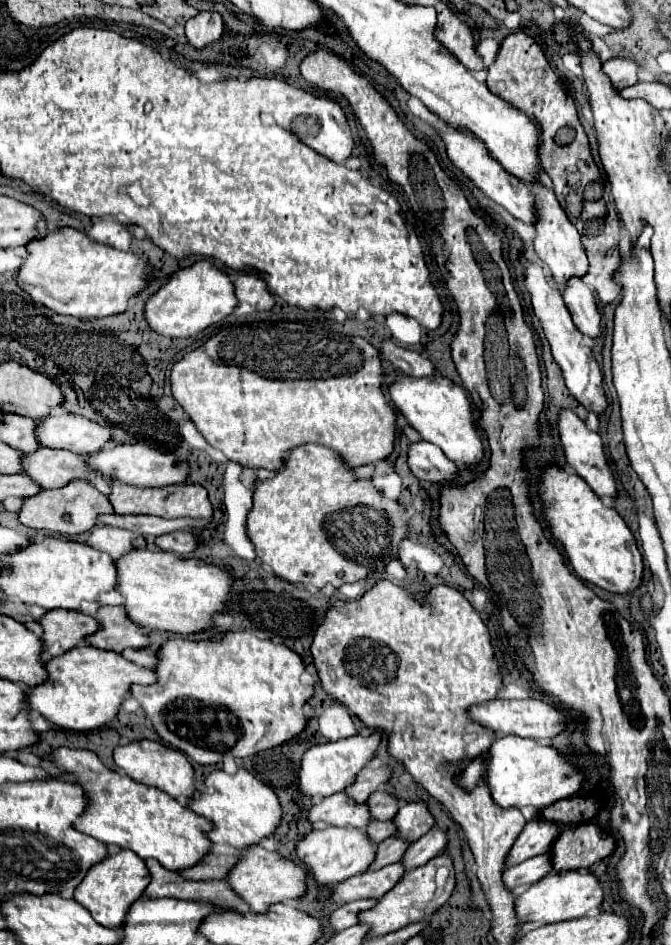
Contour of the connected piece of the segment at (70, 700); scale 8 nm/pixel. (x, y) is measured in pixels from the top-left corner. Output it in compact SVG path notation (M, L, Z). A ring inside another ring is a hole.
M82 645L44 663L48 679L28 691L26 705L62 729L90 731L110 723L132 683L150 685L154 671L126 661L120 653Z

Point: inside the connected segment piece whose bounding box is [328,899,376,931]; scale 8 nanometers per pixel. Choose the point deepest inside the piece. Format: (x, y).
(342, 917)

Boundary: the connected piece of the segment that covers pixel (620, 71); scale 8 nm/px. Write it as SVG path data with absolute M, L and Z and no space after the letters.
M616 57L616 59L608 59L602 63L602 71L610 77L612 85L616 89L624 89L630 87L638 81L638 65L630 59L624 57Z

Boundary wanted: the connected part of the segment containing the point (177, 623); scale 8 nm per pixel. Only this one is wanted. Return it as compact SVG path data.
M134 549L114 559L118 571L116 591L124 599L124 611L130 621L146 627L172 631L180 635L210 629L212 615L222 613L228 603L230 575L200 559L184 559L166 551Z

